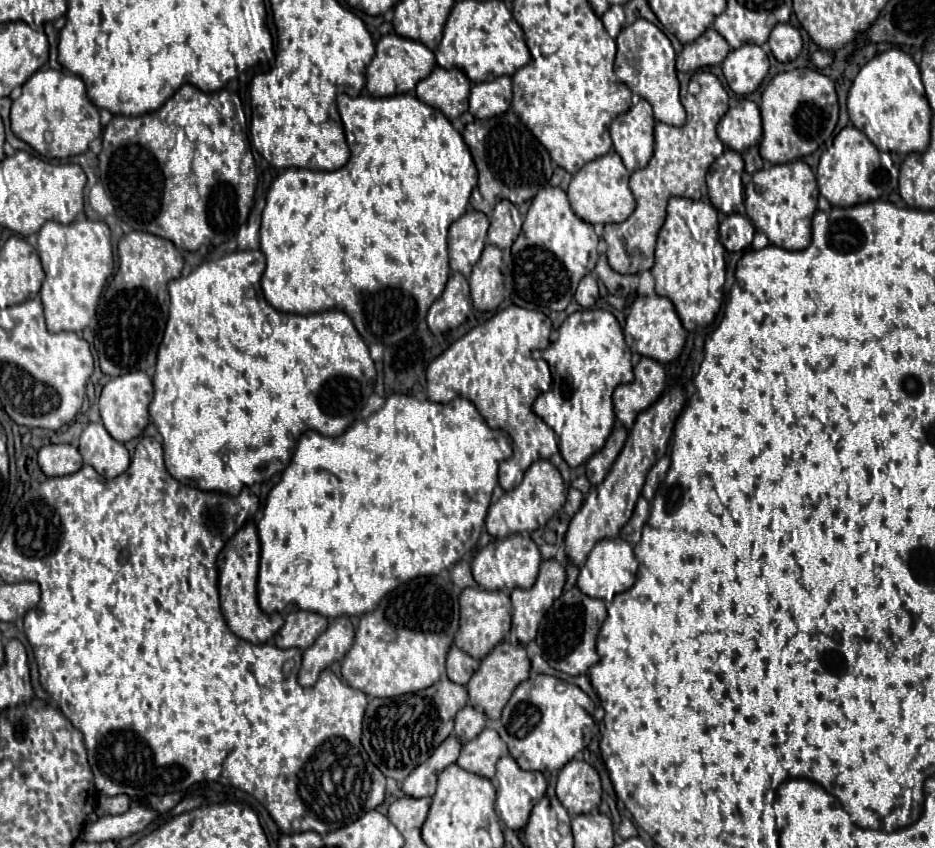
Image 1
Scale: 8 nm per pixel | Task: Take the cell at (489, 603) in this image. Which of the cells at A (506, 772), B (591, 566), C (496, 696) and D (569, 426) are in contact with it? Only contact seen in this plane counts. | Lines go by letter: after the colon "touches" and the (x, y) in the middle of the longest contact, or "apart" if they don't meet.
A: apart
B: apart
C: touches (493, 648)
D: apart

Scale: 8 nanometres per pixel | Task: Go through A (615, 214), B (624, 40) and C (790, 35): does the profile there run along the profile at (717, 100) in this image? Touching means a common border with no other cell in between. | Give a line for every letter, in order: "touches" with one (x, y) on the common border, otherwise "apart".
A: touches (634, 201)
B: touches (672, 124)
C: apart

